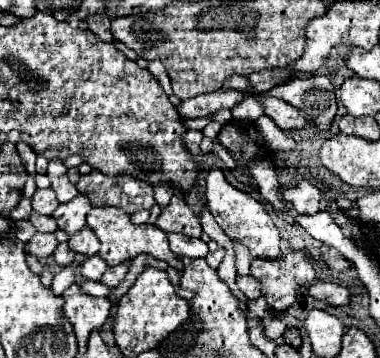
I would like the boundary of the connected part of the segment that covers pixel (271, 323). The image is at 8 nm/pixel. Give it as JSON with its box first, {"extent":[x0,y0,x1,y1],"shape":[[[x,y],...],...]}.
{"extent":[264,318,286,340],"shape":[[[264,318],[264,328],[266,328],[266,336],[270,336],[272,340],[276,340],[286,330],[284,322],[280,322],[276,318]]]}

